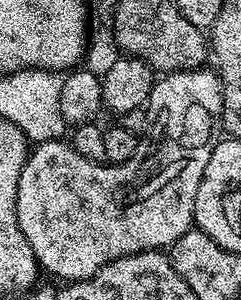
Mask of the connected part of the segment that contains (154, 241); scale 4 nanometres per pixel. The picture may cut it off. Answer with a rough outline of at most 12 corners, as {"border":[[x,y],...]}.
{"border":[[212,69],[157,78],[125,163],[31,148],[18,226],[63,281],[193,230]]}

